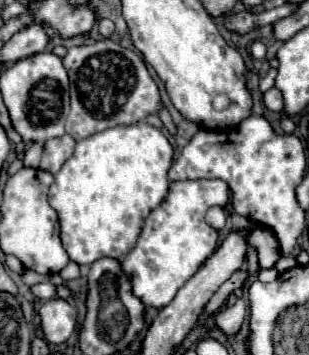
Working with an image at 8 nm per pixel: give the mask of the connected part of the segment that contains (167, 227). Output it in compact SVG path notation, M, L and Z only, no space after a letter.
M173 181L165 201L151 211L137 245L121 259L121 269L131 281L131 291L147 307L161 309L171 303L179 287L183 287L199 267L215 253L219 245L219 233L205 221L205 213L211 205L225 207L227 185L223 181Z

